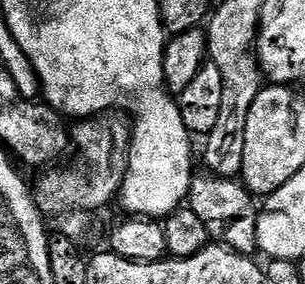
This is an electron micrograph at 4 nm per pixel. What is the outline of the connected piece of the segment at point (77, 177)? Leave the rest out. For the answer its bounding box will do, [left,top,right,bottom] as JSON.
[31,114,133,218]

